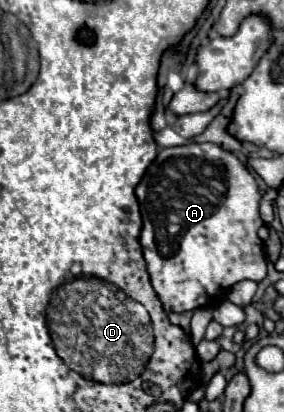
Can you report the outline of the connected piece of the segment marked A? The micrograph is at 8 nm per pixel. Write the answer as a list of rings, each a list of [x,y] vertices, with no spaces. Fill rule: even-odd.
[[[197,142],[163,148],[137,184],[135,196],[143,218],[139,244],[143,248],[151,286],[167,312],[181,314],[187,310],[211,306],[215,296],[225,296],[237,282],[261,282],[267,276],[263,240],[257,236],[257,230],[263,224],[259,216],[261,192],[245,162],[231,152],[219,148],[217,144]]]

